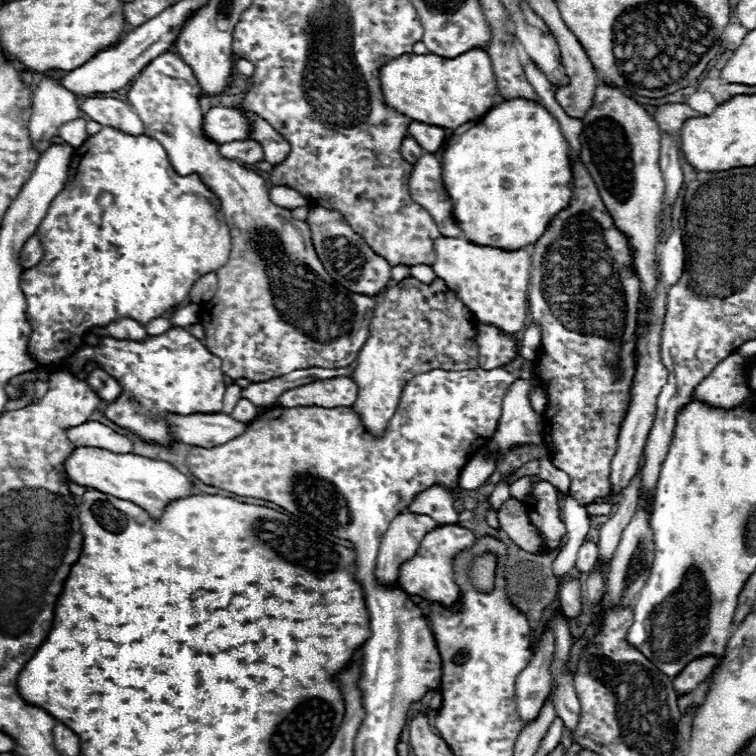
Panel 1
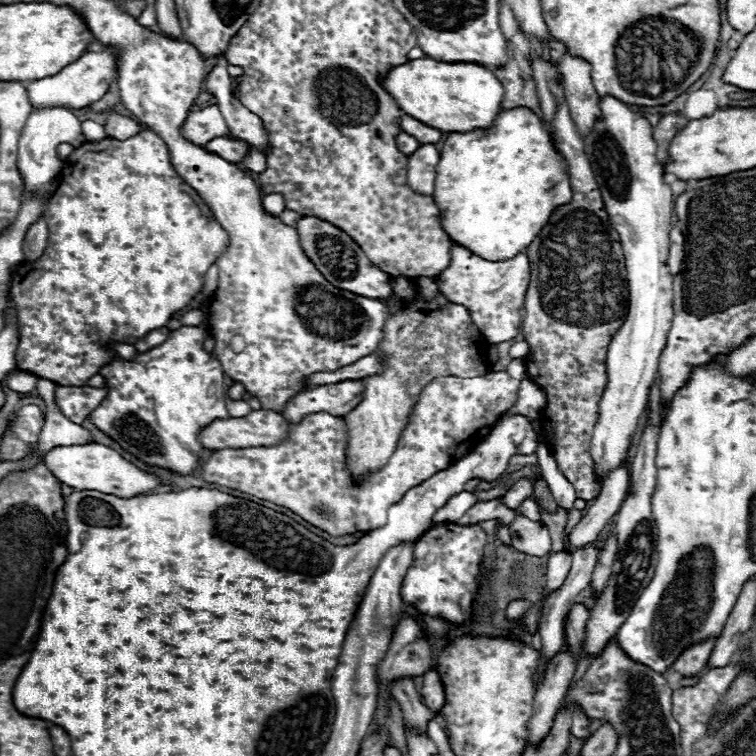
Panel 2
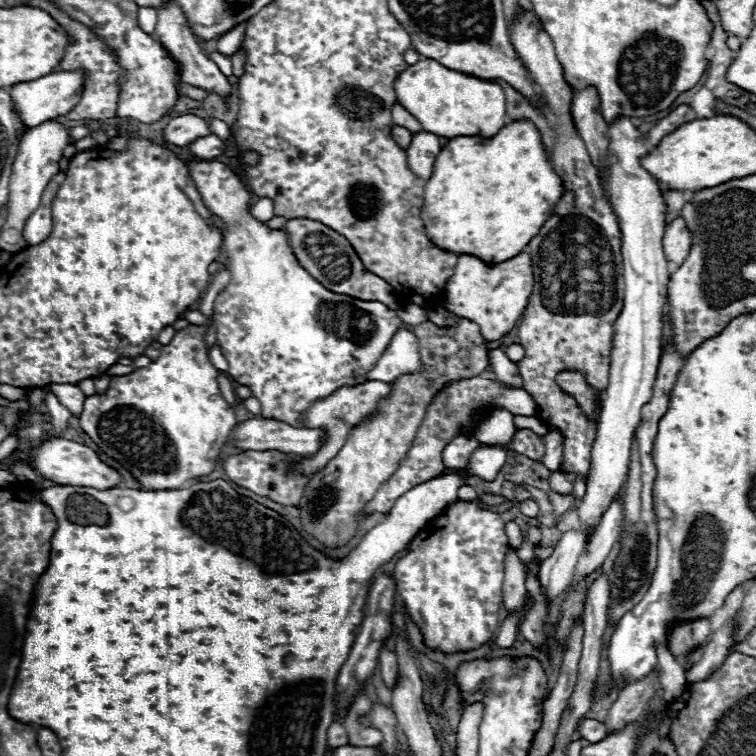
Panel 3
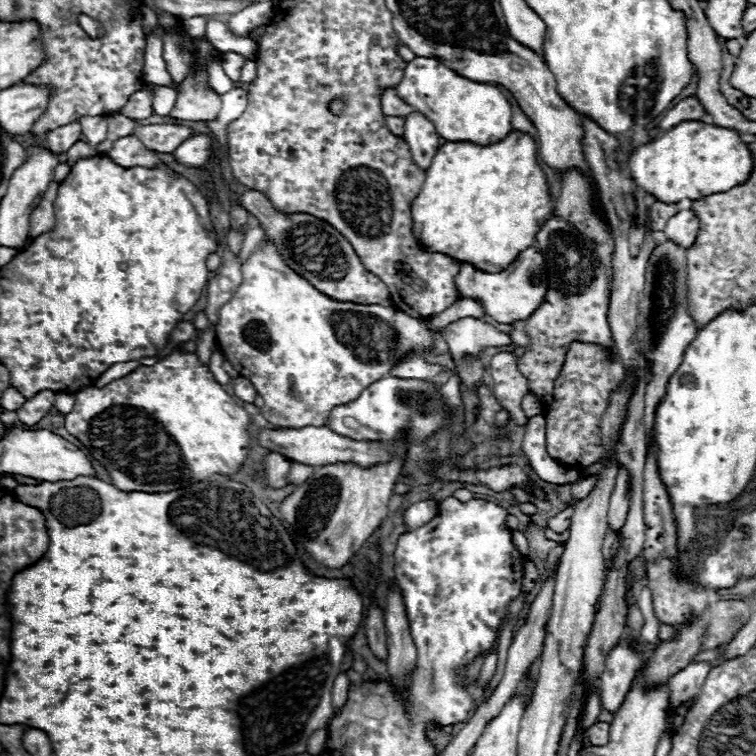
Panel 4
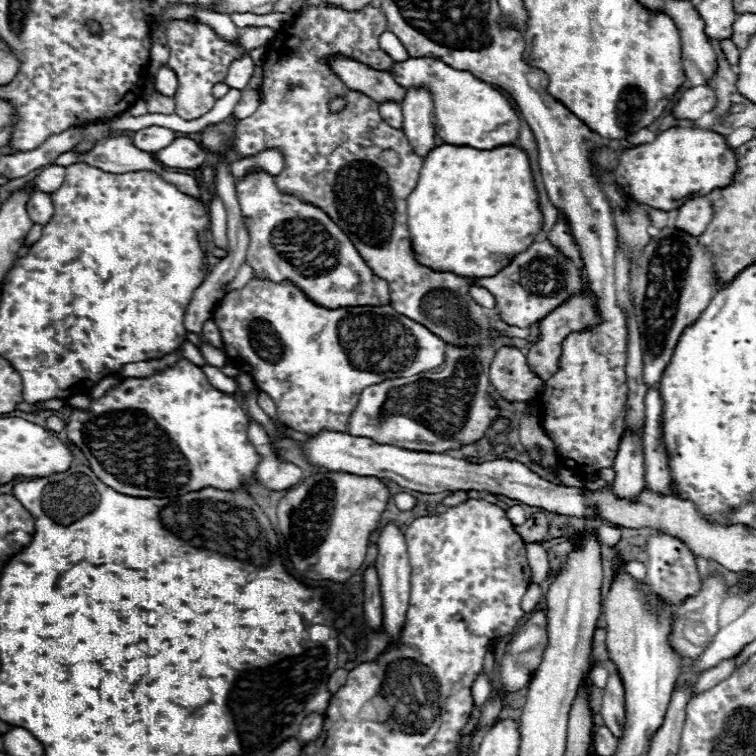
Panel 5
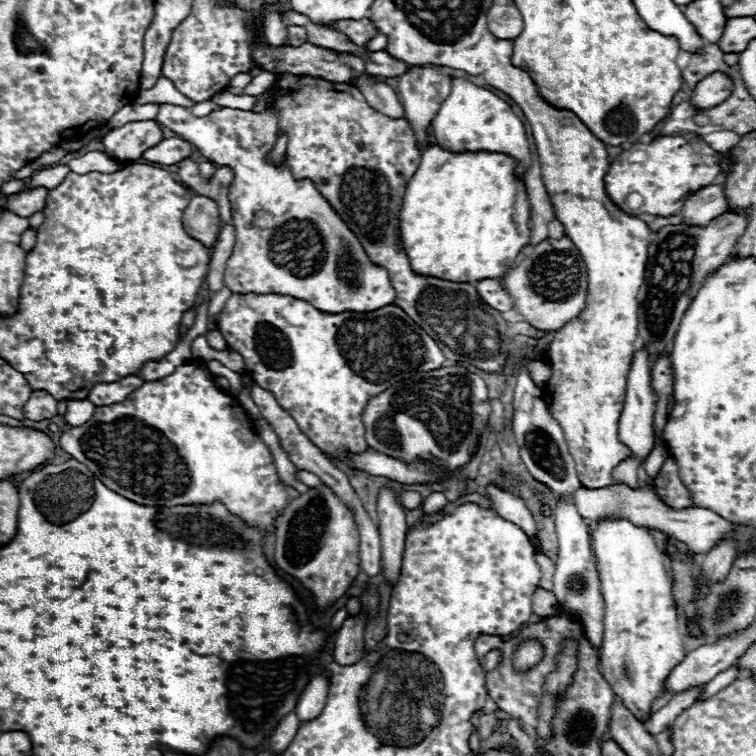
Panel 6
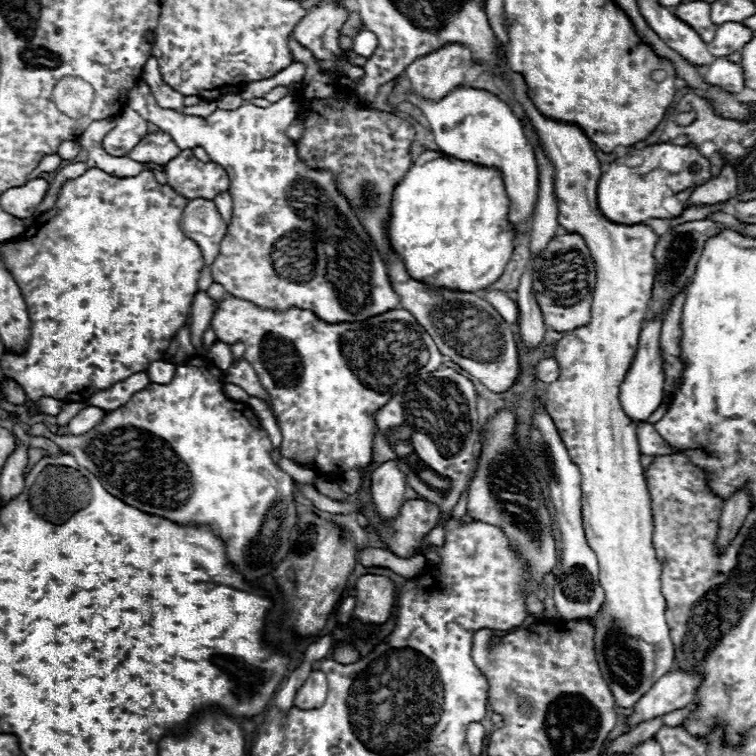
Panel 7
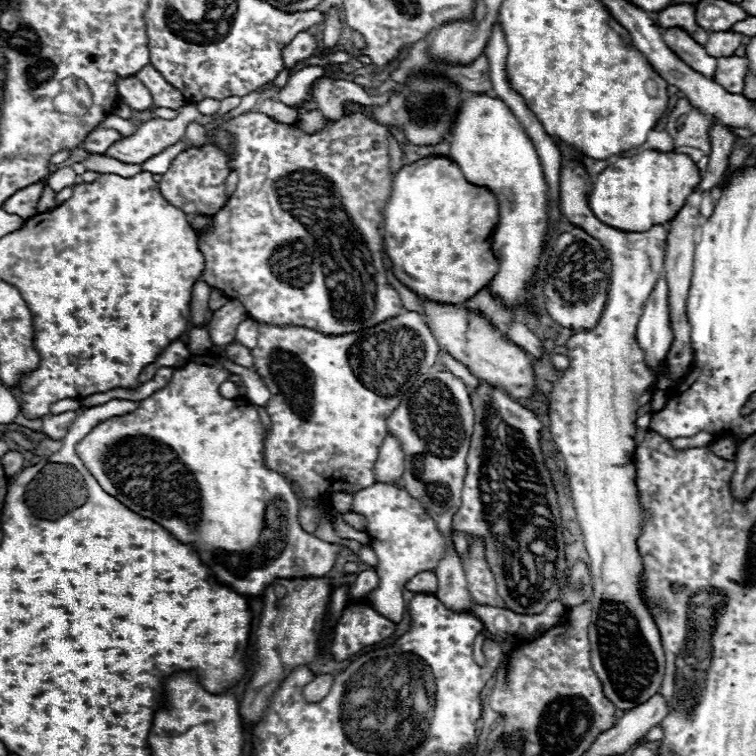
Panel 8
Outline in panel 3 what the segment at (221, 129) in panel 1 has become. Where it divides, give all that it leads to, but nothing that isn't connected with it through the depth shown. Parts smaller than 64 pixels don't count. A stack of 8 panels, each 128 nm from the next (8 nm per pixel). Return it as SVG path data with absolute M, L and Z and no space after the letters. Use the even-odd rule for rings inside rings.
M186 114L186 116L172 118L168 122L168 126L164 128L162 138L168 144L174 144L174 146L188 146L190 142L194 142L196 138L206 136L206 134L210 134L208 122L202 120L202 118L198 118L198 116Z

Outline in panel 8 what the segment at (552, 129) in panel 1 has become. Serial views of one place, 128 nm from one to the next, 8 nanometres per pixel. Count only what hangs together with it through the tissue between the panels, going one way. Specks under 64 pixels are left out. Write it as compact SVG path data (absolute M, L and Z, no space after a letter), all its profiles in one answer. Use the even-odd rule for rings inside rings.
M430 156L402 166L394 178L392 196L384 206L384 252L392 262L392 274L418 298L432 298L432 302L466 302L486 288L498 272L498 260L490 250L490 236L496 224L496 198L486 188L470 184L454 160Z

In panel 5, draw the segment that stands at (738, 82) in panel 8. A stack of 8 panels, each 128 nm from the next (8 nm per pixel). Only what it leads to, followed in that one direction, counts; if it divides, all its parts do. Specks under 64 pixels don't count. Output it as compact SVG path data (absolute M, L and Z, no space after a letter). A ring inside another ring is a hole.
M702 84L684 92L684 96L674 106L674 114L678 118L698 120L704 112L710 112L714 106L716 106L716 92L708 84Z

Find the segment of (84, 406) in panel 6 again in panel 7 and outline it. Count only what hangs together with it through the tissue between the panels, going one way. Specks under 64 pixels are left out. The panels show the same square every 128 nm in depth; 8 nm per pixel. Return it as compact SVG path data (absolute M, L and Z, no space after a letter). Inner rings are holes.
M86 406L84 410L80 410L68 424L68 430L92 430L92 426L100 424L104 414L108 414L106 410L98 408L98 406Z

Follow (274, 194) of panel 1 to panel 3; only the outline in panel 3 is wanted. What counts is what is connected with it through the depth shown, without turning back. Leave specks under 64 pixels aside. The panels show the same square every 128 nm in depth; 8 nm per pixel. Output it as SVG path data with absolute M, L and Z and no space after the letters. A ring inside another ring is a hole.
M260 198L252 208L250 208L250 214L256 218L256 220L270 220L274 216L274 204L270 198Z

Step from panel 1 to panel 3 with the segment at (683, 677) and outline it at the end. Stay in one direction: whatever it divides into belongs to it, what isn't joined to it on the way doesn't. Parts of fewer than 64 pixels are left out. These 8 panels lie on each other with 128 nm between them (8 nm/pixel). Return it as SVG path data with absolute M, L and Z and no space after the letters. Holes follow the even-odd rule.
M696 618L692 622L676 622L668 632L668 646L674 656L686 656L694 646L702 646L710 634L708 618Z

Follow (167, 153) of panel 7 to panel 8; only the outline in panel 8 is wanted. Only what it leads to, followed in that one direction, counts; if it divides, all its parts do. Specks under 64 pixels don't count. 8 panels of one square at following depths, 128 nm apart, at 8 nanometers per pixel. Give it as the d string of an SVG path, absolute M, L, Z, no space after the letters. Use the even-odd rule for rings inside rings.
M230 96L230 98L220 100L220 112L218 112L218 114L214 114L214 116L202 116L202 114L196 110L196 106L194 106L194 104L186 104L186 106L182 108L182 112L180 112L174 120L150 118L148 122L144 122L144 124L138 128L138 132L136 132L134 136L130 136L130 138L122 138L122 140L114 142L114 144L112 144L112 146L104 152L104 156L116 158L116 160L120 160L120 162L124 162L124 164L142 164L142 162L144 162L144 160L148 160L150 156L154 156L154 154L162 152L164 148L168 148L168 146L176 144L176 142L184 136L184 132L186 132L186 124L188 124L190 120L198 120L200 124L206 124L206 122L210 122L210 120L214 120L214 118L218 118L218 116L226 114L228 110L236 108L236 106L240 104L240 100L242 100L240 96Z

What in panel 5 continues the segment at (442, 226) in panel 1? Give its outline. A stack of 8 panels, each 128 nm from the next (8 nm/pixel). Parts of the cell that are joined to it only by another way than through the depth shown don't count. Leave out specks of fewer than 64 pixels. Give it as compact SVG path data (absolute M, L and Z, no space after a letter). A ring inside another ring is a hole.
M406 88L406 96L402 102L404 124L402 130L406 132L410 146L418 156L426 156L436 144L434 132L434 102L428 88Z

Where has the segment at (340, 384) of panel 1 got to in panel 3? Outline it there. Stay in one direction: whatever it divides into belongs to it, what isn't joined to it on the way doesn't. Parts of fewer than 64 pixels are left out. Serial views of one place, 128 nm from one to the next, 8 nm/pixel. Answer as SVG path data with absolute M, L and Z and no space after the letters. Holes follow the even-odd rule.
M370 380L366 384L360 384L360 386L344 386L340 388L338 392L334 392L332 396L324 398L324 400L318 400L310 406L308 410L308 416L306 416L306 424L304 426L316 426L316 428L324 428L328 430L328 442L326 446L322 448L322 452L318 452L312 460L306 460L302 464L296 464L296 470L300 474L312 474L316 470L322 470L338 452L340 452L340 446L344 446L346 442L346 436L350 434L352 426L358 426L360 422L372 418L372 414L376 414L378 406L380 406L380 400L382 398L388 398L388 394L392 394L394 386L388 384L388 382L380 382L380 380Z

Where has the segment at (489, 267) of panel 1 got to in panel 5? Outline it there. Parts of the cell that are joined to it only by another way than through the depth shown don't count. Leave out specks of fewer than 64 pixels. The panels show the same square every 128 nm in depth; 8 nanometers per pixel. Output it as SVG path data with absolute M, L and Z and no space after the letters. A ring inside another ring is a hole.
M548 240L534 242L526 252L518 254L504 270L490 278L472 278L472 284L488 288L496 298L496 308L500 310L500 318L506 324L514 324L520 328L528 328L540 318L546 318L556 306L564 304L572 294L582 292L582 274L578 272L556 246Z

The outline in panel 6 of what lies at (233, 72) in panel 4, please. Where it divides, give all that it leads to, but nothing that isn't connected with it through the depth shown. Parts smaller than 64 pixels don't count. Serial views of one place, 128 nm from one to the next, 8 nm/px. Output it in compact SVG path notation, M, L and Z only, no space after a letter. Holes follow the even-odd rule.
M238 74L238 76L234 76L234 78L232 78L232 82L230 82L228 90L230 90L232 94L242 94L242 92L244 92L244 88L250 84L250 80L252 80L252 76L250 76L250 74Z

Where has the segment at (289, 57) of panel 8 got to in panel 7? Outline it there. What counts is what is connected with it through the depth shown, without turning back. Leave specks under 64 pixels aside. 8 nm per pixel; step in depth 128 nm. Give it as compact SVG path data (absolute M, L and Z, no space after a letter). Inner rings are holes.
M334 4L326 6L312 6L308 14L300 20L300 24L292 30L292 36L296 42L304 48L308 48L316 58L330 60L334 66L342 66L352 82L358 82L364 72L360 66L354 66L350 62L338 62L336 56L340 54L338 36L340 28L348 18L346 8L336 8Z

